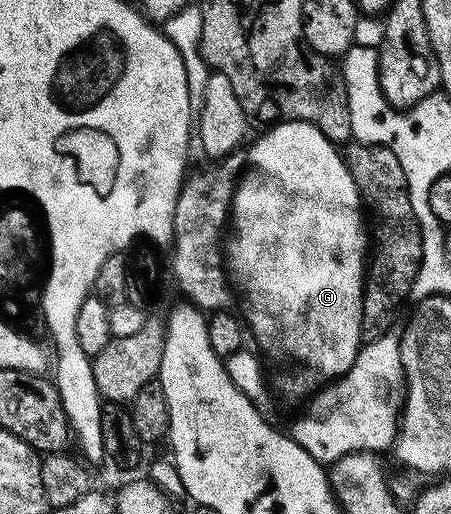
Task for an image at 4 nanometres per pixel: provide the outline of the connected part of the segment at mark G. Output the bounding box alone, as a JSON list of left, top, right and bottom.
[226,119,366,396]

